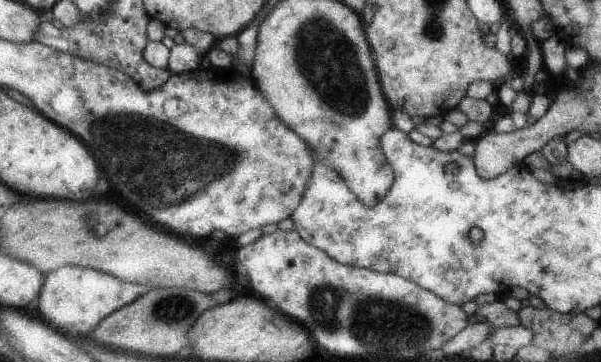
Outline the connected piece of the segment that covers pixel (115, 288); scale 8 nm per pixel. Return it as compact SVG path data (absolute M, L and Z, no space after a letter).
M65 265L43 276L39 296L35 301L40 320L64 334L73 337L91 332L97 323L127 303L144 295L148 286L123 282L110 274L87 267Z

